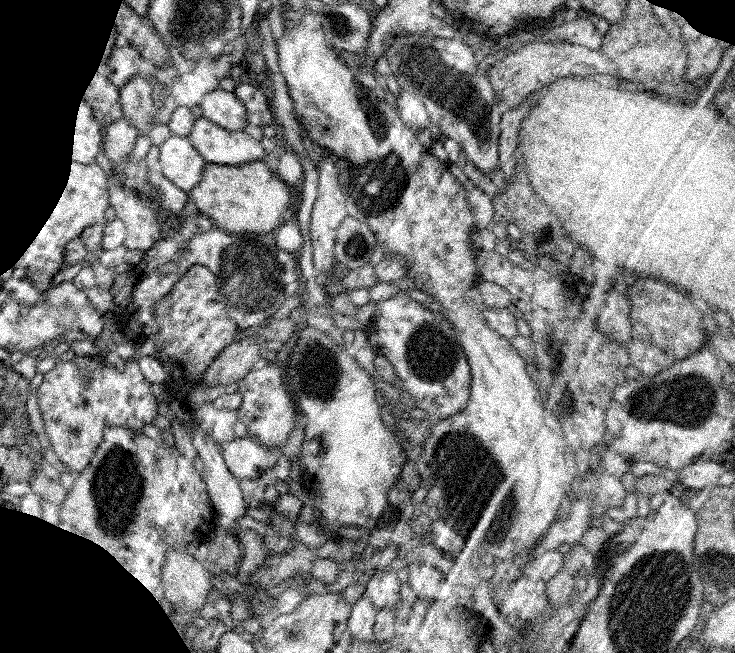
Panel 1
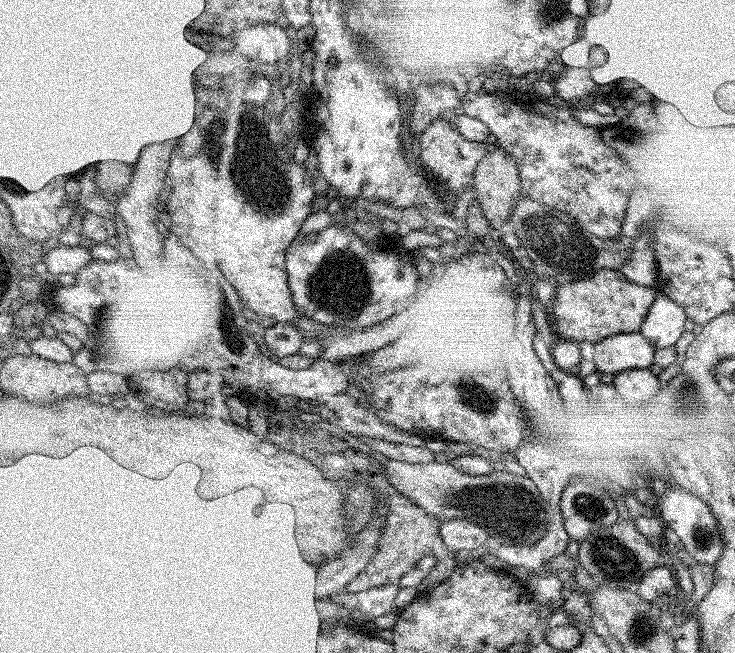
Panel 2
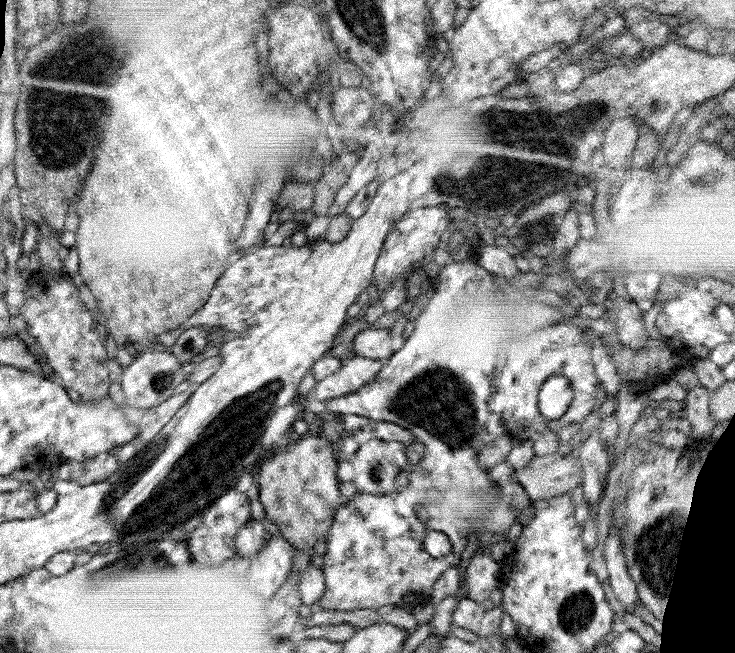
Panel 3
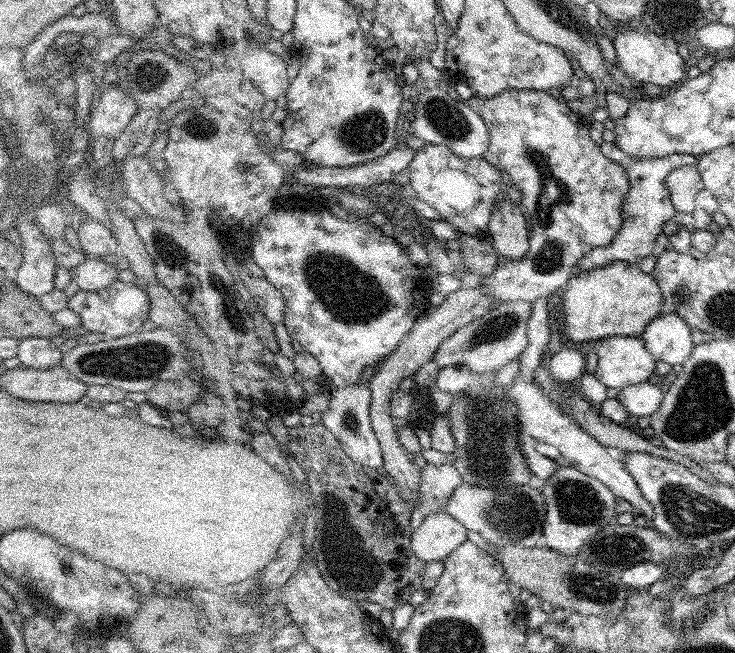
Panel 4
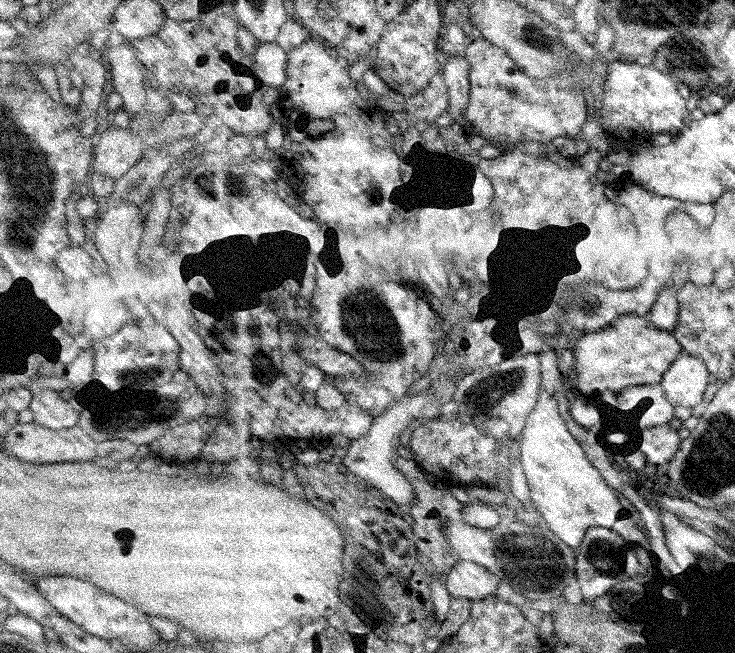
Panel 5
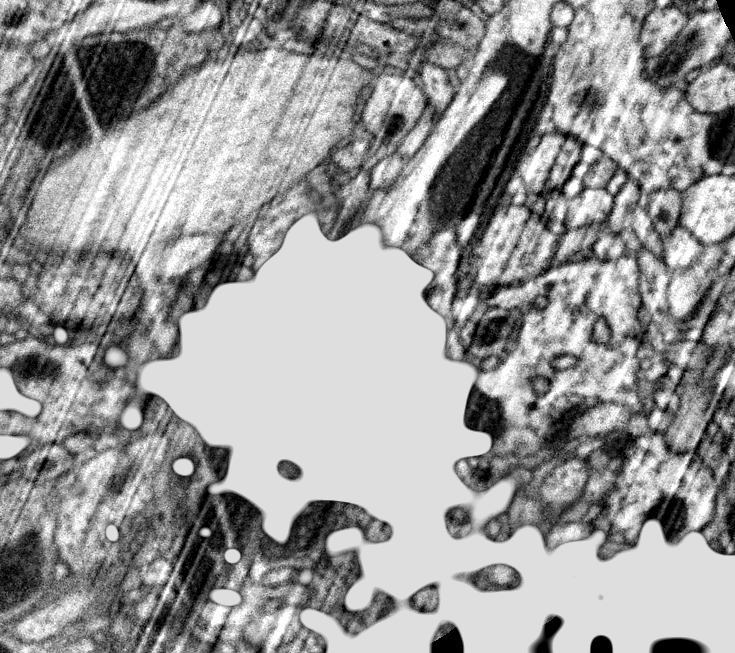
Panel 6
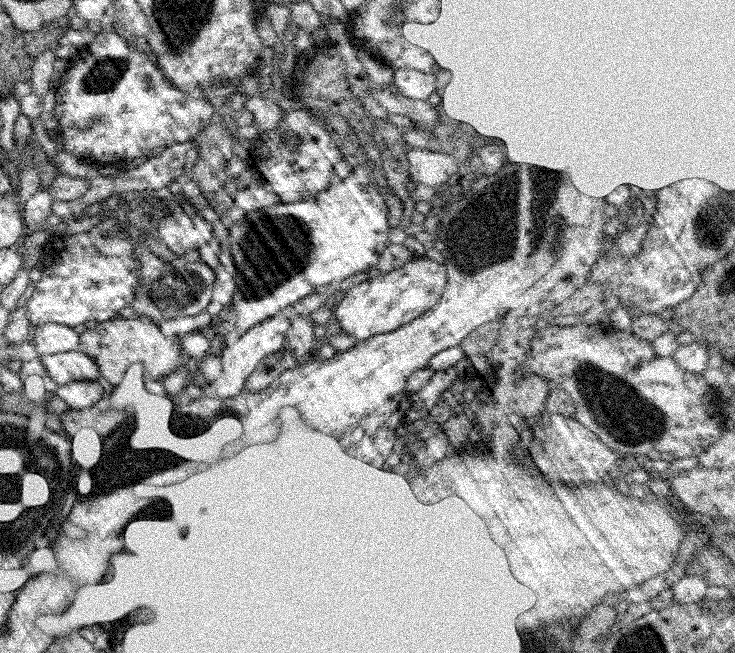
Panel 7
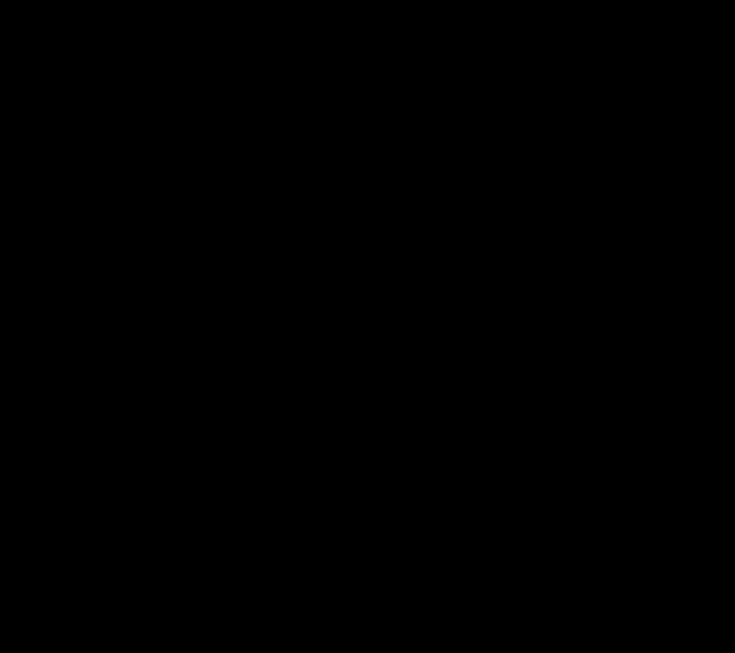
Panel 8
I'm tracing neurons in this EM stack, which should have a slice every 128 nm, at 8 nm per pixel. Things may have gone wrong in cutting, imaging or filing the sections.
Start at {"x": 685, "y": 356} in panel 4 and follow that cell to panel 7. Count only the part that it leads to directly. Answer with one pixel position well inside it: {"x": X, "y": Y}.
{"x": 50, "y": 337}

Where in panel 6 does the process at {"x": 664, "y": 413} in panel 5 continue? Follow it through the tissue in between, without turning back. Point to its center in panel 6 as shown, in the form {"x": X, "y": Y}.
{"x": 594, "y": 204}

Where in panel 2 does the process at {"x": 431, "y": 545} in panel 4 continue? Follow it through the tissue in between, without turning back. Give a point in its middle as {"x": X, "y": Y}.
{"x": 460, "y": 536}

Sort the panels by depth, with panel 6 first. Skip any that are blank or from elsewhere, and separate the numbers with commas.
6, 3, 7, 1, 2, 5, 4

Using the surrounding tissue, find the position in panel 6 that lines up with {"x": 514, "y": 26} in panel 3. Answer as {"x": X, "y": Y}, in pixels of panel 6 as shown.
{"x": 86, "y": 529}

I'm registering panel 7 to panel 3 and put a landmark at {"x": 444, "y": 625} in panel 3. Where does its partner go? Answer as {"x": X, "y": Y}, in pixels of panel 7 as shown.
{"x": 28, "y": 215}

